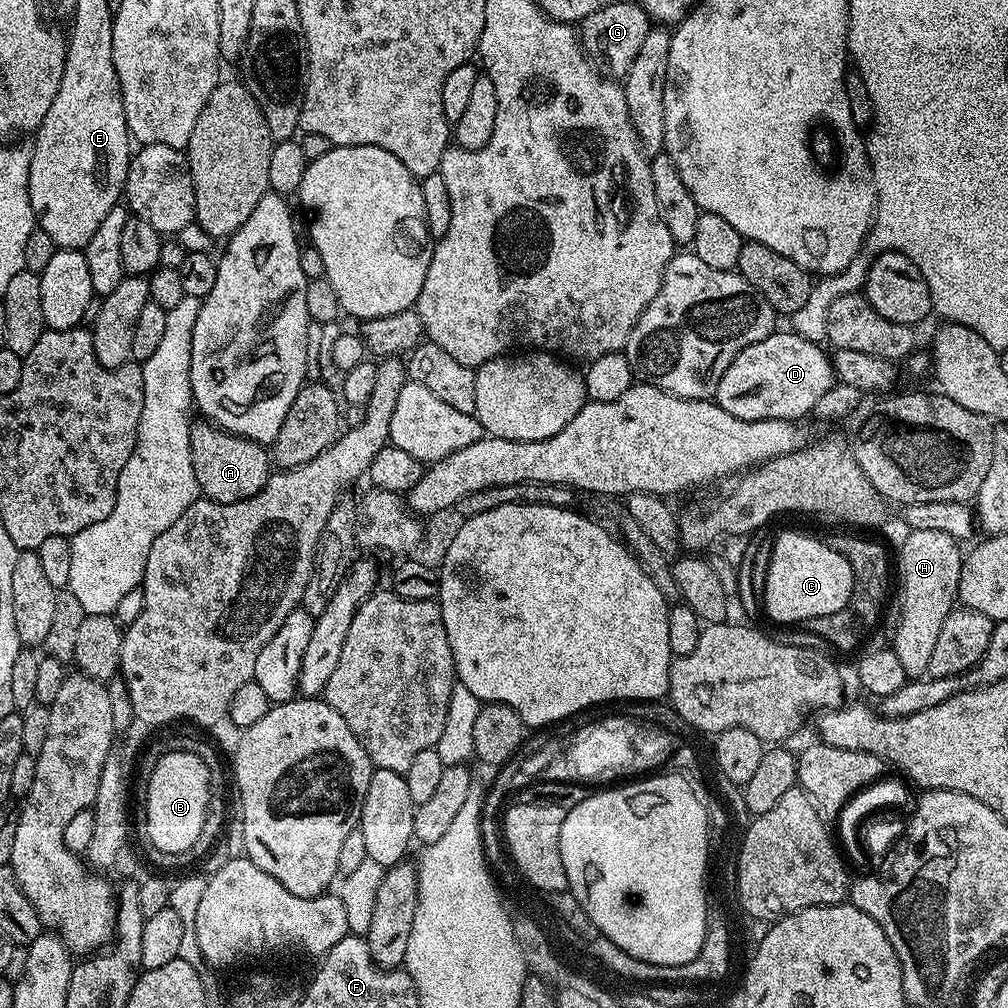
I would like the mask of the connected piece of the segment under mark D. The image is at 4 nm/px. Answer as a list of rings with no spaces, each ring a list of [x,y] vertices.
[[[774,330],[762,342],[746,346],[726,366],[726,374],[716,387],[714,403],[722,406],[726,414],[743,420],[790,420],[808,416],[814,402],[826,394],[834,383],[834,373],[829,353],[820,349],[815,340],[802,338],[791,330]]]

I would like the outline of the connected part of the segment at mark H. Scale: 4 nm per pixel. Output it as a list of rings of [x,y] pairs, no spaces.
[[[911,530],[908,537],[900,544],[900,557],[895,557],[894,564],[900,567],[900,621],[896,624],[896,633],[892,636],[890,647],[902,662],[902,670],[906,670],[909,678],[928,676],[930,657],[934,655],[934,645],[938,643],[938,634],[942,631],[942,622],[952,609],[957,607],[960,594],[960,579],[965,553],[960,552],[961,541],[950,538],[950,534],[942,534],[939,530]]]

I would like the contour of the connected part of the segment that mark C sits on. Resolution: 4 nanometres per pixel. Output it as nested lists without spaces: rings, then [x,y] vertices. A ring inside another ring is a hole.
[[[784,532],[775,537],[772,546],[762,608],[768,611],[770,619],[780,624],[799,625],[808,618],[847,609],[852,602],[853,586],[850,562],[827,542],[815,540],[804,532]]]

